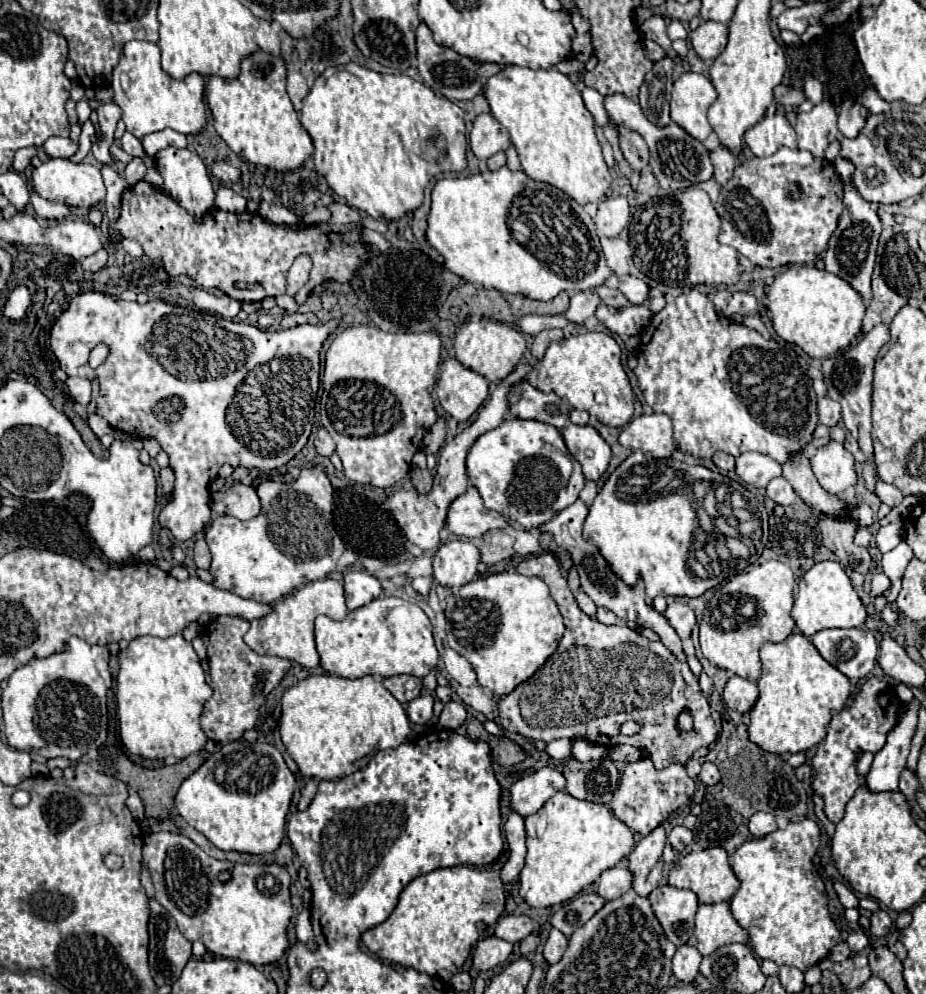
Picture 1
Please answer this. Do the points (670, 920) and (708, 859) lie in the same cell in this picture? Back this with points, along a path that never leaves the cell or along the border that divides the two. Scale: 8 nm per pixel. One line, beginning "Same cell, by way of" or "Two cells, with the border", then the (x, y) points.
Two cells, with the border (665, 882), (668, 885), (670, 885), (670, 887), (676, 887), (676, 889), (687, 889), (693, 891), (698, 896), (699, 904)

